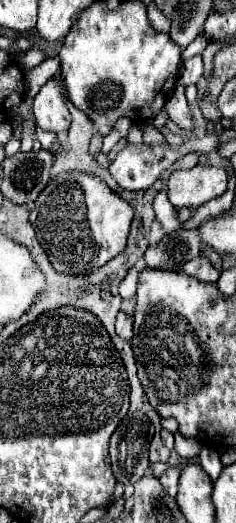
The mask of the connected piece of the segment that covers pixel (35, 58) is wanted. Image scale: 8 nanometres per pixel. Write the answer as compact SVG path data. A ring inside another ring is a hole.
M28 50L28 52L26 52L26 64L20 62L20 68L22 68L22 70L30 70L32 66L38 66L44 58L46 58L46 56L44 56L40 50Z

